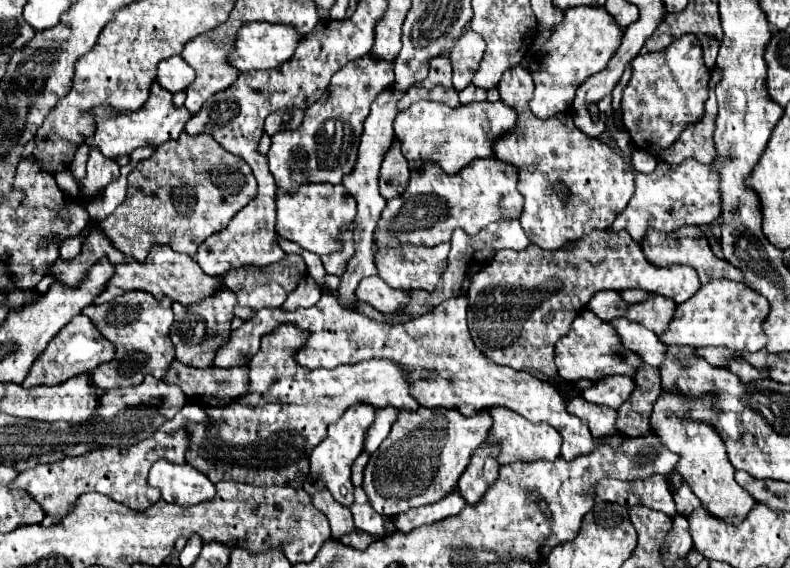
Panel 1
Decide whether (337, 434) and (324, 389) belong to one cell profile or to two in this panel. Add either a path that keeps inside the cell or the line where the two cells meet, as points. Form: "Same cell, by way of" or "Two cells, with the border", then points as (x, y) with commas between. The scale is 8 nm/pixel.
Two cells, with the border (314, 449), (317, 445), (320, 445), (320, 442), (324, 441), (328, 426), (338, 418), (341, 418), (350, 406), (357, 403)

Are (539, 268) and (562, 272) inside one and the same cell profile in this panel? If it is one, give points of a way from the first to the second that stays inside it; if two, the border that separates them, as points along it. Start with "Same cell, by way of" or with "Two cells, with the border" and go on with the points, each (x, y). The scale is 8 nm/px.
Same cell, by way of (551, 272)

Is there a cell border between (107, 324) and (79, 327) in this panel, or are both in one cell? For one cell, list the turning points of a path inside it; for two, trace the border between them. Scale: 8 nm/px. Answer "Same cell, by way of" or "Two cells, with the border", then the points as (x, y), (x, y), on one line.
Two cells, with the border (82, 313), (88, 316), (94, 323), (94, 326), (100, 331), (100, 334), (116, 347), (114, 359), (111, 362), (98, 366), (89, 374)

